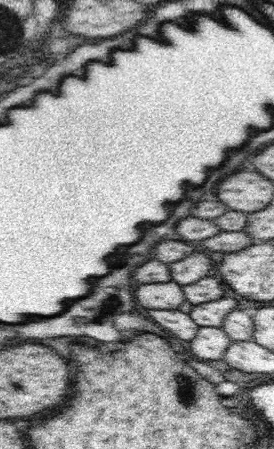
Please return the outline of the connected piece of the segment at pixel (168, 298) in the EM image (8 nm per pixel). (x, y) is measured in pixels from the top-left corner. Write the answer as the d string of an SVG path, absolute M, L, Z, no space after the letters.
M174 281L168 283L154 283L154 285L140 285L136 289L136 299L142 307L148 309L178 309L184 301L182 287Z

